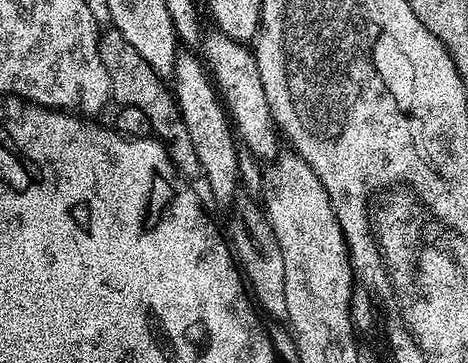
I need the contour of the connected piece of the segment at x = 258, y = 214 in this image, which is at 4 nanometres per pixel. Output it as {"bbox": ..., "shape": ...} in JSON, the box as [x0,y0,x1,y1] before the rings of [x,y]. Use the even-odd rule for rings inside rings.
{"bbox":[231,201,287,319],"shape":[[[241,201],[235,206],[236,213],[240,216],[240,222],[237,223],[236,230],[232,233],[233,238],[231,237],[239,268],[250,286],[250,293],[255,304],[269,318],[271,318],[270,316],[280,317],[280,319],[287,318],[286,263],[282,263],[282,251],[278,247],[278,239],[274,235],[272,224],[268,222],[263,208],[257,202],[256,205],[252,201],[244,201],[241,205],[240,203]],[[234,240],[236,240],[236,245]]]}

